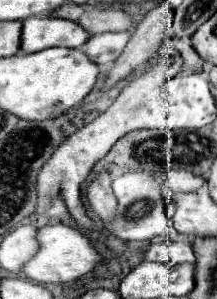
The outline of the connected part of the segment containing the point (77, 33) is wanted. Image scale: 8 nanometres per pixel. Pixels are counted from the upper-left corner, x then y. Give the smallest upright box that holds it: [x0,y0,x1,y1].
[22,17,90,53]

